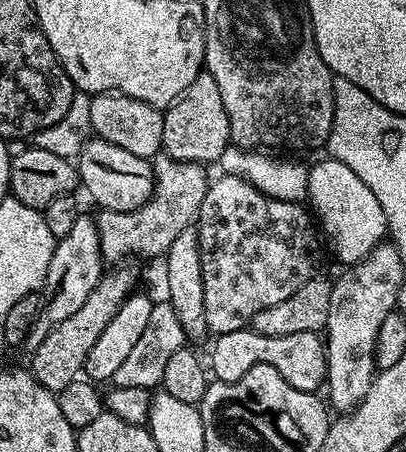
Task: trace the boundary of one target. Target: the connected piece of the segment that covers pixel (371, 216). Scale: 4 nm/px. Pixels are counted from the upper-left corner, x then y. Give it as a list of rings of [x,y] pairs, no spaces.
[[[324,158],[309,167],[308,206],[327,240],[328,250],[329,247],[333,250],[334,257],[341,265],[362,263],[386,238],[383,205],[379,205],[375,193],[371,193],[371,189],[367,189],[367,185],[363,185],[363,181],[359,181],[359,177],[343,165],[343,161]]]

